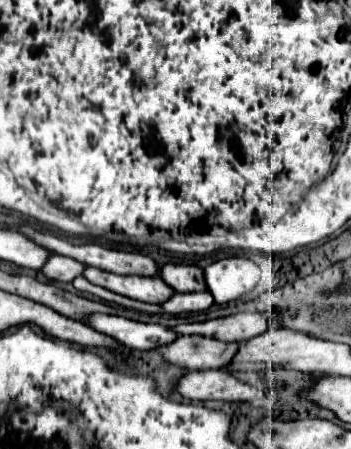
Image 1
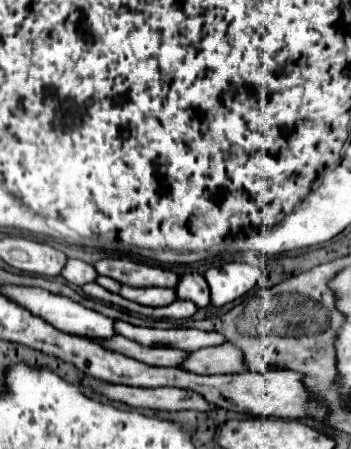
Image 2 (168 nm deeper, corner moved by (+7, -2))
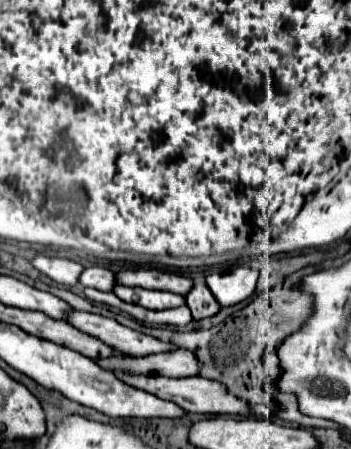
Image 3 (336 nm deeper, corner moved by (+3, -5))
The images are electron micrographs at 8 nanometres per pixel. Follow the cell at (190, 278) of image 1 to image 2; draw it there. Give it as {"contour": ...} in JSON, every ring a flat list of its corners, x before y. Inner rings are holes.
{"contour":[[190,272,180,276,178,286,176,286,176,296,180,300,192,300,196,302,198,308,206,308,210,304,210,290,202,274]]}

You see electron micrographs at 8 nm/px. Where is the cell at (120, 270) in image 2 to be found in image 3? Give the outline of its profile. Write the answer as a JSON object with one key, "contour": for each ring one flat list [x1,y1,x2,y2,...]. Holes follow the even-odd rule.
{"contour":[[128,269,120,271,118,275,120,285,132,285,132,287,144,287,144,289,160,289,160,291,172,291,178,295,186,295,192,289,192,279,168,273,168,271,158,271,158,269]]}

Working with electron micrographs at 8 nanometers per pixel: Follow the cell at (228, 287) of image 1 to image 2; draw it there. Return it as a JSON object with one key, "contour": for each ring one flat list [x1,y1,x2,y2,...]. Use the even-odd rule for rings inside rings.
{"contour":[[228,262,222,266,212,266,204,274,210,286,210,300,214,306,224,306,250,292,256,286,258,276,258,270,246,262]]}

